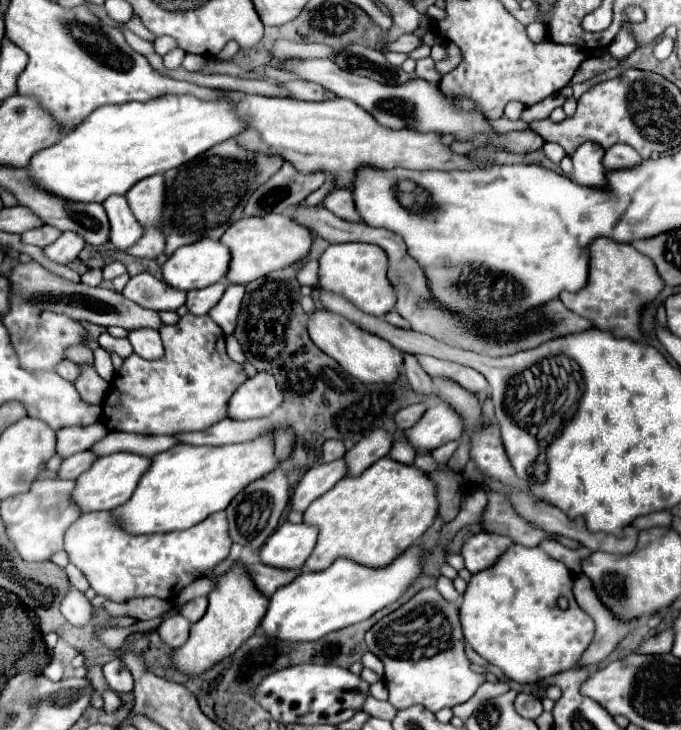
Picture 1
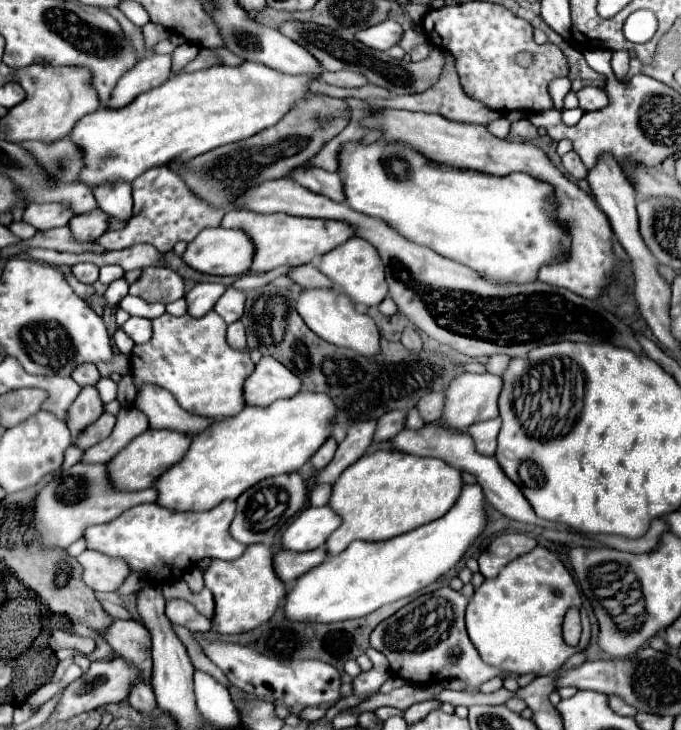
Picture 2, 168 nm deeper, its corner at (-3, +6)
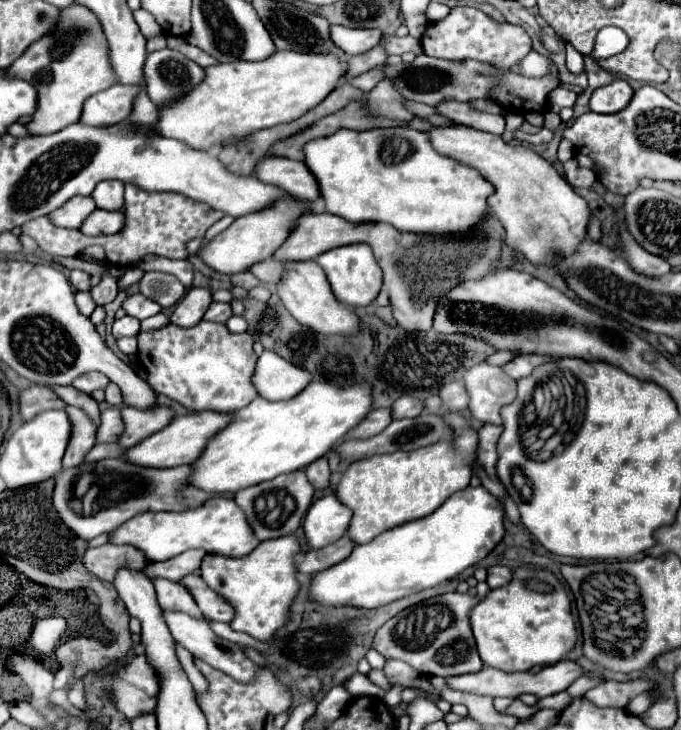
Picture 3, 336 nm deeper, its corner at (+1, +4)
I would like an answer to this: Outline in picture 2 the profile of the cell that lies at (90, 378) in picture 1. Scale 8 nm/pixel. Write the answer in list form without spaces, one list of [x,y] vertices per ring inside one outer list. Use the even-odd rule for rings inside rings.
[[[83,387],[79,397],[73,401],[73,405],[67,411],[67,427],[71,431],[73,443],[75,439],[103,413],[103,403],[99,399],[99,393],[95,387]]]

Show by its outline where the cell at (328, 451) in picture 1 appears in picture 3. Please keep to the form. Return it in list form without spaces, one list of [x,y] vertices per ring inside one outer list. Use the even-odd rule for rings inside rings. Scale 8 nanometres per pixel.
[[[319,457],[315,459],[311,465],[305,467],[305,475],[311,481],[313,487],[317,489],[325,489],[329,485],[329,465],[327,465],[327,457]]]

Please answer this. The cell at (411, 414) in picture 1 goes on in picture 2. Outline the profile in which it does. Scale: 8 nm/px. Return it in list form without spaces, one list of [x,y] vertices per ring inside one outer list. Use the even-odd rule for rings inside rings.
[[[445,391],[429,393],[423,399],[419,399],[419,403],[417,403],[417,409],[419,409],[421,417],[425,419],[425,423],[439,421],[441,413],[443,413],[443,407],[445,407]]]

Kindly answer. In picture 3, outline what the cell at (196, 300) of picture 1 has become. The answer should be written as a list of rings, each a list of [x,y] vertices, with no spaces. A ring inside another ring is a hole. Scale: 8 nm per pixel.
[[[191,287],[189,293],[177,303],[177,307],[171,315],[171,323],[181,325],[181,327],[193,327],[203,319],[205,309],[211,303],[213,303],[213,297],[211,297],[209,289]]]

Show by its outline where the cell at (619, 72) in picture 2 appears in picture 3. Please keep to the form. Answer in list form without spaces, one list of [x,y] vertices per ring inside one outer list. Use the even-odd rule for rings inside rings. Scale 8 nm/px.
[[[615,79],[613,83],[593,91],[589,109],[595,113],[617,113],[631,101],[631,97],[633,97],[631,85],[625,79]]]

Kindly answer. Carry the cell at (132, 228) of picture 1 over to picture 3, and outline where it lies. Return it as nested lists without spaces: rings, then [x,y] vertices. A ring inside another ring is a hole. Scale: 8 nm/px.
[[[109,179],[101,181],[91,193],[95,205],[105,211],[121,211],[123,209],[123,183]]]

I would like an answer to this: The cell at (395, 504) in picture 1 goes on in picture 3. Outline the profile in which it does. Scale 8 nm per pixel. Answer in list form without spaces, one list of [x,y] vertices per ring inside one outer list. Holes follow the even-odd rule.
[[[445,413],[443,419],[455,429],[455,447],[451,445],[429,445],[415,453],[395,451],[389,455],[371,455],[359,459],[347,467],[341,483],[335,489],[337,499],[353,511],[347,537],[353,543],[371,541],[383,531],[399,527],[403,523],[421,519],[437,511],[453,493],[465,489],[471,479],[471,455],[477,451],[477,431],[459,413]]]

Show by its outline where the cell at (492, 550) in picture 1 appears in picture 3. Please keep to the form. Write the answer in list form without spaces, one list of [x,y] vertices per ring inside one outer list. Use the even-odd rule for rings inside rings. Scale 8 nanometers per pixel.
[[[493,565],[493,567],[489,567],[489,571],[487,571],[487,585],[491,589],[503,587],[509,581],[511,581],[511,569],[509,567],[505,567],[505,565]]]

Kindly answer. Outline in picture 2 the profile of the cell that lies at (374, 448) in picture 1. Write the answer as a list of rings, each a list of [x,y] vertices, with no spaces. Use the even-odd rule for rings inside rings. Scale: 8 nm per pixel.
[[[389,411],[387,415],[379,417],[379,423],[377,423],[377,431],[375,431],[375,443],[381,443],[381,441],[387,441],[391,439],[393,435],[397,435],[403,427],[405,427],[405,419],[407,419],[407,413],[405,411]]]

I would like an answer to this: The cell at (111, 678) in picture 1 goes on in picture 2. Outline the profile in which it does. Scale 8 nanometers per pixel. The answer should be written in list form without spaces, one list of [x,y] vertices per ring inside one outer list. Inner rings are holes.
[[[137,683],[129,695],[129,705],[141,713],[151,713],[155,709],[155,695],[151,691],[151,685]]]

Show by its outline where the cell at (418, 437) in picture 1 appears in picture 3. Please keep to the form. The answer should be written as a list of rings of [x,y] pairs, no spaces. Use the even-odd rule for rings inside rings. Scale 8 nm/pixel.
[[[479,363],[463,375],[469,395],[469,413],[483,423],[501,423],[499,409],[515,399],[515,379],[507,377],[501,367]]]

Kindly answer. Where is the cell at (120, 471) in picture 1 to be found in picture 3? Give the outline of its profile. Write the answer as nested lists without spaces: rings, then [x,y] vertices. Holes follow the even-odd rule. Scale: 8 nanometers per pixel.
[[[191,413],[191,415],[183,415],[183,417],[175,417],[167,427],[163,427],[161,431],[149,435],[147,439],[143,439],[141,443],[129,447],[123,453],[123,459],[127,459],[127,463],[131,465],[139,465],[139,467],[153,467],[153,469],[171,469],[171,467],[181,467],[181,465],[189,465],[193,463],[201,451],[205,449],[205,443],[211,435],[215,435],[219,429],[223,429],[227,425],[227,421],[231,421],[231,415],[223,415],[223,413]]]

